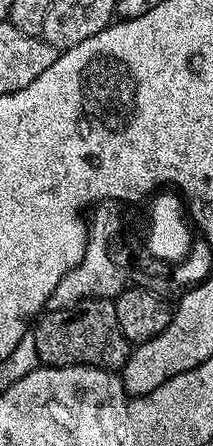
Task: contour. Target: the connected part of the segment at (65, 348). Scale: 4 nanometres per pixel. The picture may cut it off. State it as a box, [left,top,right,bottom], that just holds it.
[35,298,130,370]

